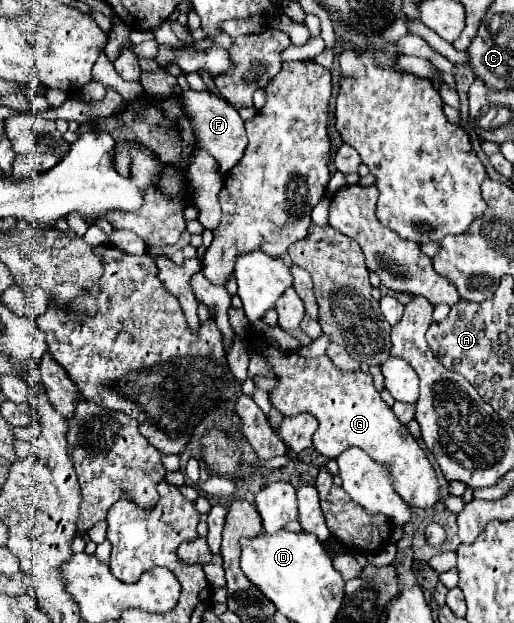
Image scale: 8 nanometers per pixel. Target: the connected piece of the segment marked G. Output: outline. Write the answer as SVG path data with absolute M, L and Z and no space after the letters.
M250 328L248 346L252 352L264 356L264 360L272 366L278 386L270 390L270 402L282 416L296 416L300 412L310 412L318 420L318 430L312 436L312 448L326 456L340 456L348 446L362 448L372 460L388 466L392 476L394 492L414 508L432 508L440 502L436 472L430 466L426 452L418 446L416 438L412 438L406 430L406 424L398 422L390 406L386 406L380 394L374 390L372 376L368 372L348 370L340 372L330 358L304 358L296 352L282 352L276 340L266 340L266 336L256 336Z

